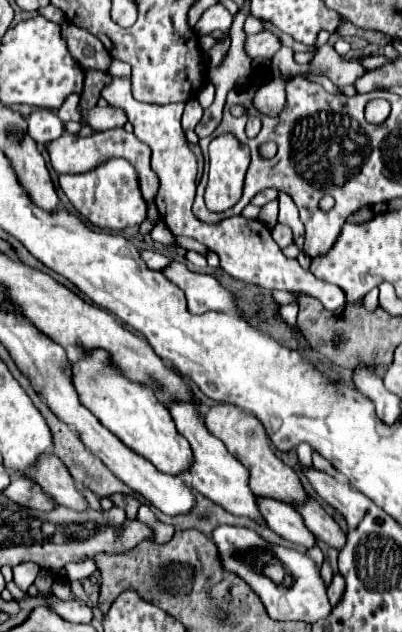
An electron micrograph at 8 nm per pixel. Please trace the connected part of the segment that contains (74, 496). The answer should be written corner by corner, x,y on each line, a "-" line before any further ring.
44,454
44,458
40,458
36,470
32,470
32,478
42,486
44,492
54,496
62,506
80,512
88,510
86,498
80,494
68,468
54,454

